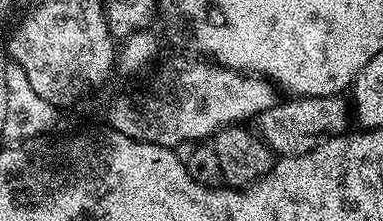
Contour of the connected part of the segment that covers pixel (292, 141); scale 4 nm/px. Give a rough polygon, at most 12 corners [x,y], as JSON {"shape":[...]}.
{"shape":[[342,95],[287,98],[258,113],[276,157],[304,156],[349,124]]}

